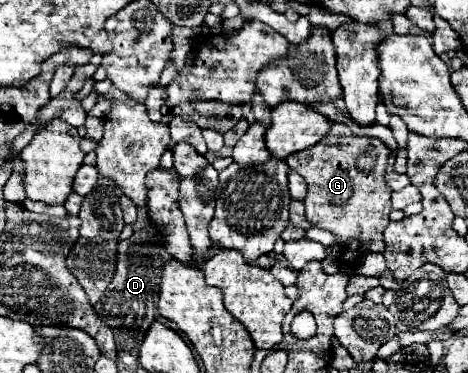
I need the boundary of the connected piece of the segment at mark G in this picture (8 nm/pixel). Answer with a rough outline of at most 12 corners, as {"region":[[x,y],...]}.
{"region":[[331,123],[287,161],[347,269],[385,249],[391,149]]}

